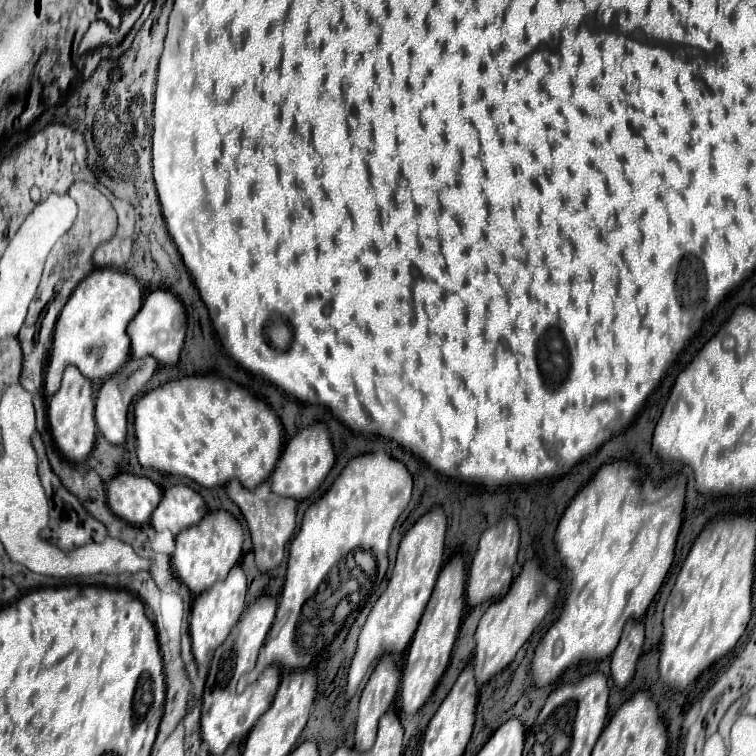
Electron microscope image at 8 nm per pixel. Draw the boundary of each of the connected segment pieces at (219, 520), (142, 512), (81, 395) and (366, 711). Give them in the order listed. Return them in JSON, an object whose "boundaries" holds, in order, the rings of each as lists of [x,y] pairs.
{"boundaries":[[[[214,510],[204,516],[204,522],[182,530],[176,536],[176,548],[172,552],[172,568],[176,576],[190,588],[190,592],[200,594],[208,590],[214,582],[224,580],[228,570],[238,564],[242,556],[242,526],[240,522],[226,510]]],[[[118,474],[106,484],[108,506],[122,520],[142,526],[150,522],[154,508],[162,498],[162,490],[146,476]]],[[[68,368],[64,372],[60,390],[50,398],[48,422],[50,422],[52,436],[58,448],[62,450],[62,454],[72,462],[86,460],[96,442],[98,430],[94,422],[94,396],[96,396],[96,388],[92,386],[92,382],[88,382],[88,378],[84,378],[78,368]]],[[[384,654],[360,696],[360,706],[356,716],[356,736],[354,736],[356,750],[364,752],[374,744],[378,720],[392,704],[398,684],[400,684],[398,664],[392,654]]]]}

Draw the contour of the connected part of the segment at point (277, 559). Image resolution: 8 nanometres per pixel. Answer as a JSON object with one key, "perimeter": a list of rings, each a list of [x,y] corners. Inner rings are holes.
{"perimeter":[[[234,478],[232,482],[228,482],[226,492],[228,492],[230,500],[242,510],[242,514],[248,522],[248,528],[252,534],[252,544],[254,544],[256,566],[262,572],[276,568],[284,558],[284,546],[288,544],[288,540],[292,538],[292,532],[296,528],[296,504],[298,504],[298,500],[272,494],[268,480],[262,482],[260,486],[256,486],[256,490],[244,490],[244,486],[240,486],[240,482],[236,482],[236,478]]]}

